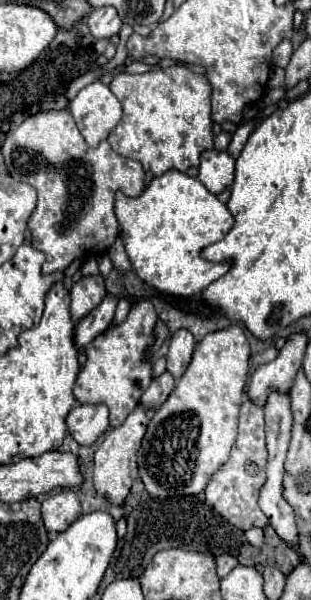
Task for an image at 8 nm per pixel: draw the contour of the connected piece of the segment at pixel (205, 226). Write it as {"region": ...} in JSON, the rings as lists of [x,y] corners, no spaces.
{"region":[[[170,170],[154,178],[138,198],[118,194],[116,216],[132,268],[160,292],[184,298],[196,296],[232,268],[232,260],[208,262],[200,254],[206,246],[228,234],[228,228],[234,226],[234,216],[198,178]]]}

